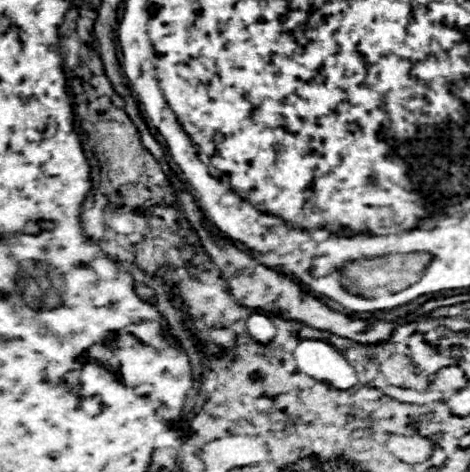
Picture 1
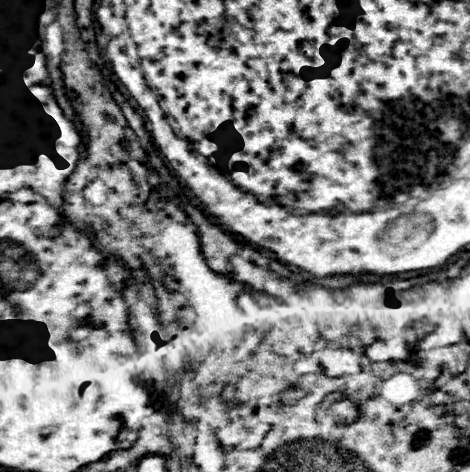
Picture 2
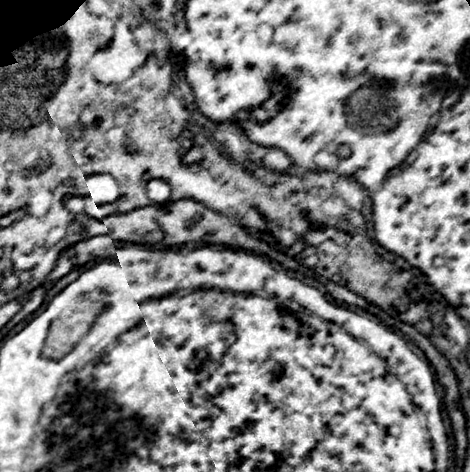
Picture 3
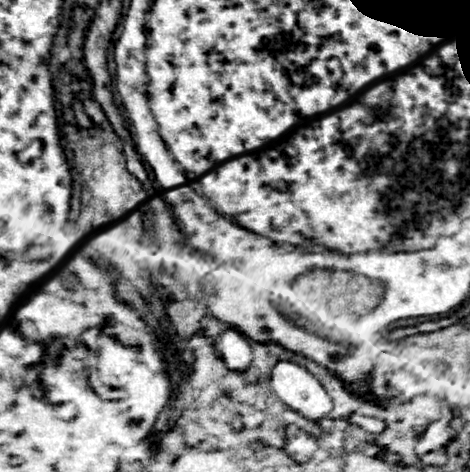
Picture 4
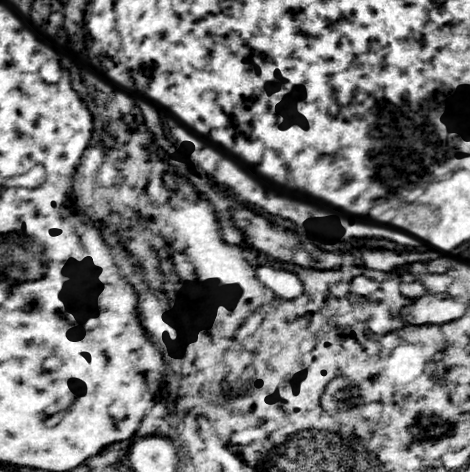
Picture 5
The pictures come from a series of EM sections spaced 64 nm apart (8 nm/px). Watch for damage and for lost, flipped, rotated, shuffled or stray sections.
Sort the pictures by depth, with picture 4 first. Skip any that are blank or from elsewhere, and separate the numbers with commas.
4, 1, 3, 2, 5

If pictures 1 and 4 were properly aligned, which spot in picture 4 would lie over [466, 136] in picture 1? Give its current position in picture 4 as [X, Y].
[436, 154]

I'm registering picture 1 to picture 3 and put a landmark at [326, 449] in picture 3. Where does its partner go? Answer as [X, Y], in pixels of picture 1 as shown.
[246, 15]

